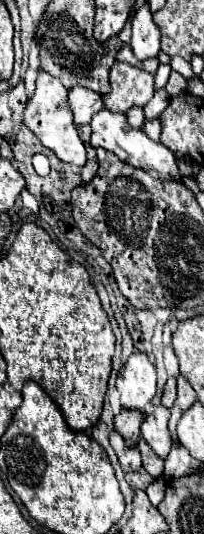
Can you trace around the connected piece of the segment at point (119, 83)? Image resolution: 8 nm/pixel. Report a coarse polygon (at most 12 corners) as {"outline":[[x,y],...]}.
{"outline":[[125,63],[111,69],[109,111],[145,107],[153,75]]}

